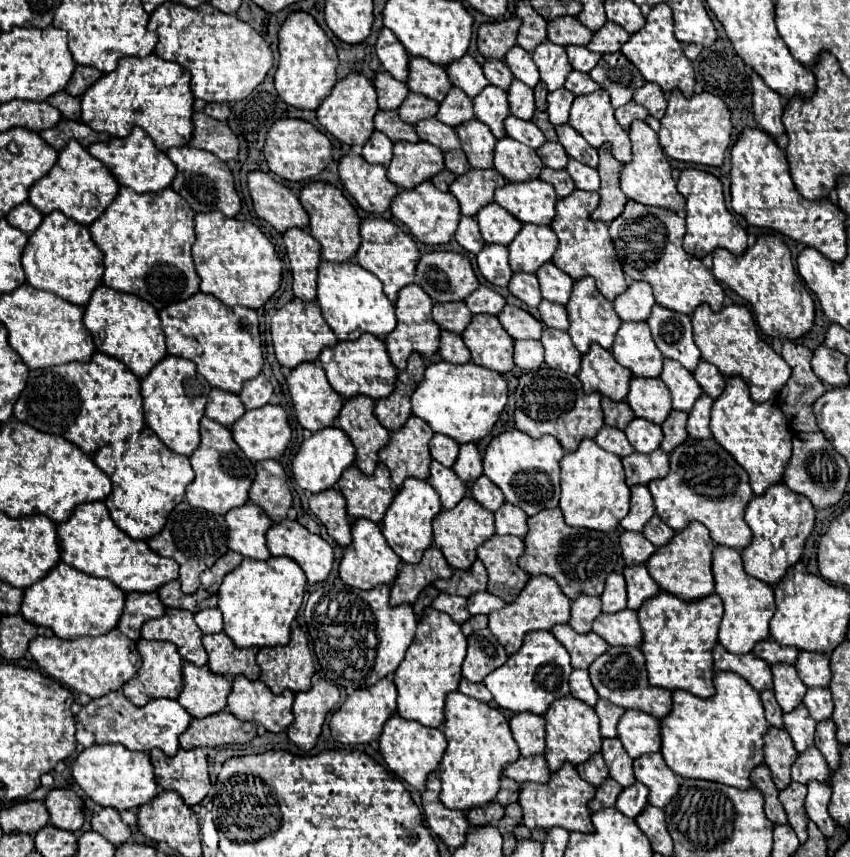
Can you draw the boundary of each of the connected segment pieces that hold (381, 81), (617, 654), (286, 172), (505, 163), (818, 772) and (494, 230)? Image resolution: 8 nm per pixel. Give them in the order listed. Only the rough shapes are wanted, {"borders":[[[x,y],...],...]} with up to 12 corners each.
{"borders":[[[378,73],[374,87],[384,111],[398,109],[408,85],[390,73]],[[612,647],[590,665],[602,699],[666,717],[672,691],[652,687],[636,647]],[[302,119],[266,137],[272,173],[312,181],[332,161],[330,139]],[[510,137],[496,143],[494,167],[506,181],[536,179],[544,165]],[[816,747],[792,765],[792,781],[828,783],[832,771]],[[498,203],[476,215],[486,243],[510,245],[522,223]]]}

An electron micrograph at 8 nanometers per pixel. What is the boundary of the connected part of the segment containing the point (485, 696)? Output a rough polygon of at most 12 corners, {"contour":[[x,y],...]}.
{"contour":[[462,679],[460,693],[482,703],[492,703],[484,683]]}

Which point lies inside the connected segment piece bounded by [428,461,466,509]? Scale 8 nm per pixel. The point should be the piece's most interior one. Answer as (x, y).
(445, 482)

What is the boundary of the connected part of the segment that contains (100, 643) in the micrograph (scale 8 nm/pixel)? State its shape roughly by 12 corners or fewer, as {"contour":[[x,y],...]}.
{"contour":[[34,637],[50,677],[92,699],[136,677],[138,647],[102,637]]}

